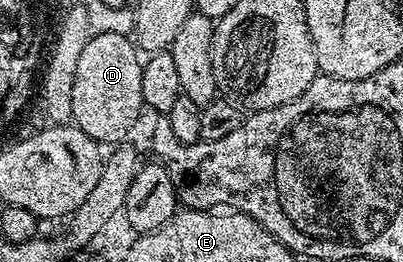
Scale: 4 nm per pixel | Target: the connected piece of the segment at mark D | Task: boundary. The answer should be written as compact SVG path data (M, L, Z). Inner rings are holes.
M115 32L95 34L80 55L72 90L72 123L99 145L125 140L132 121L143 105L140 77L143 60L137 46L127 36Z

